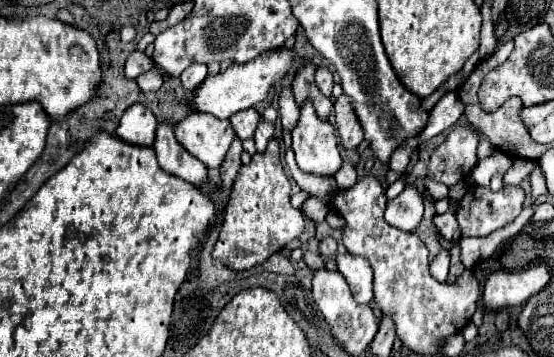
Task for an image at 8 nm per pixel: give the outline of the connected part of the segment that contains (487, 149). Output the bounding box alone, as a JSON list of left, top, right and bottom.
[471,125,497,159]

